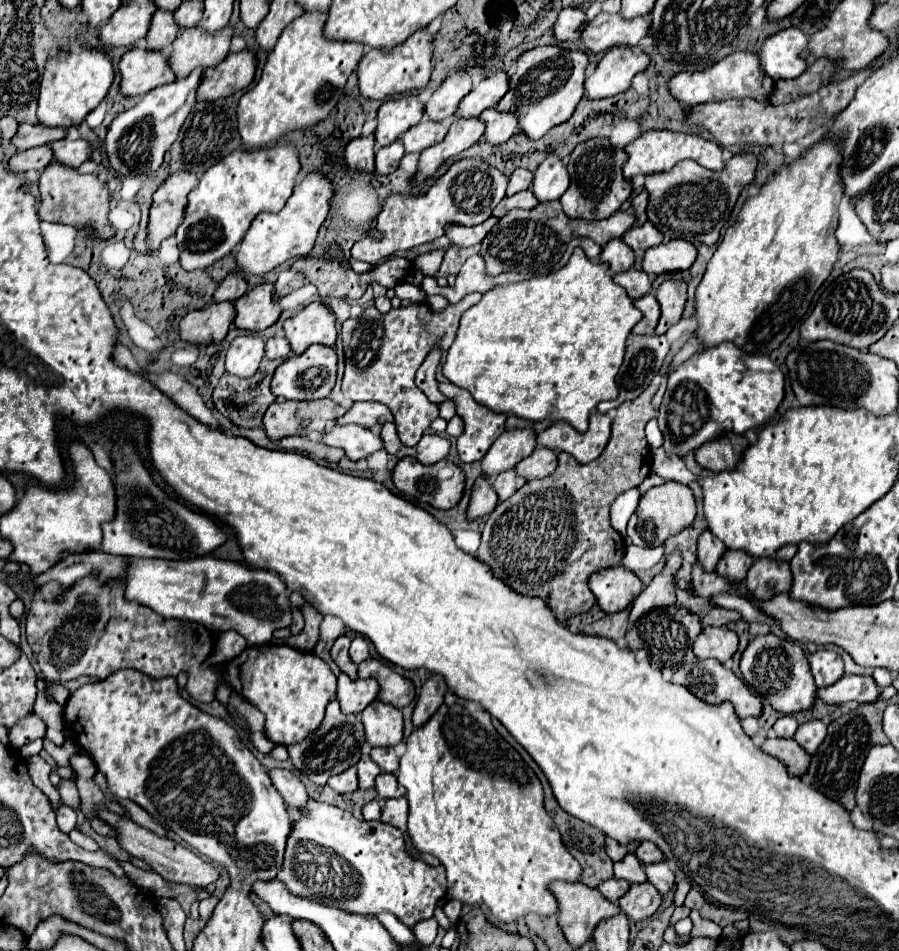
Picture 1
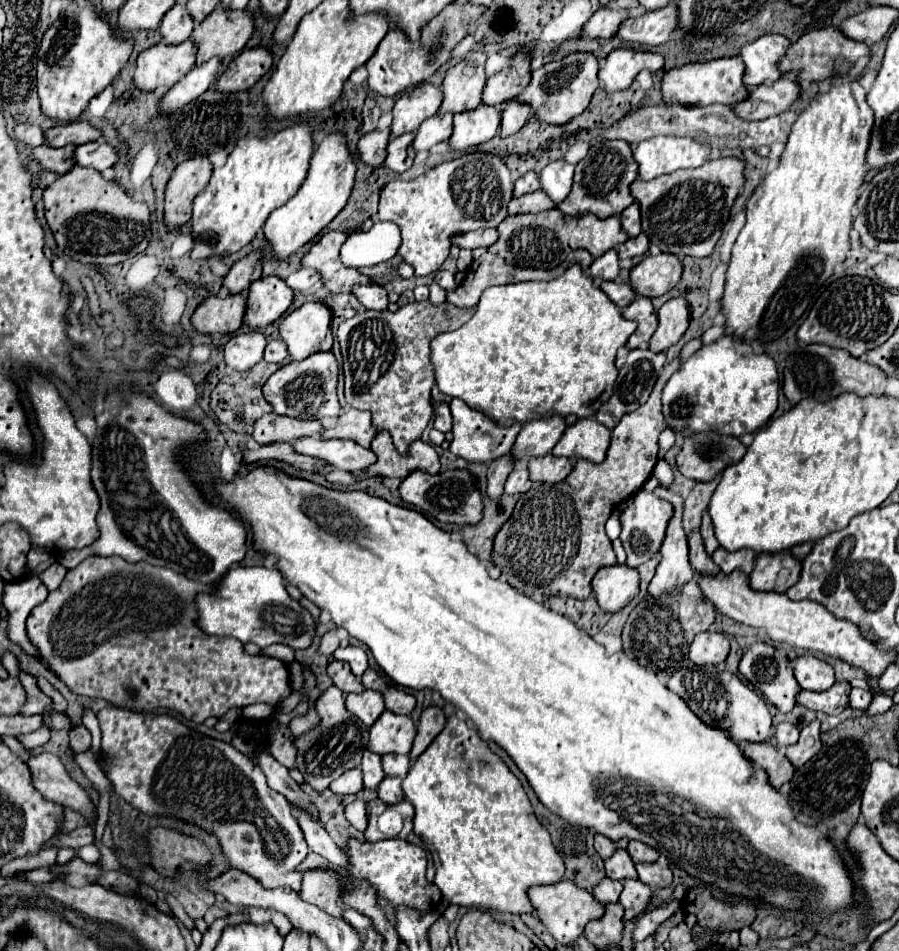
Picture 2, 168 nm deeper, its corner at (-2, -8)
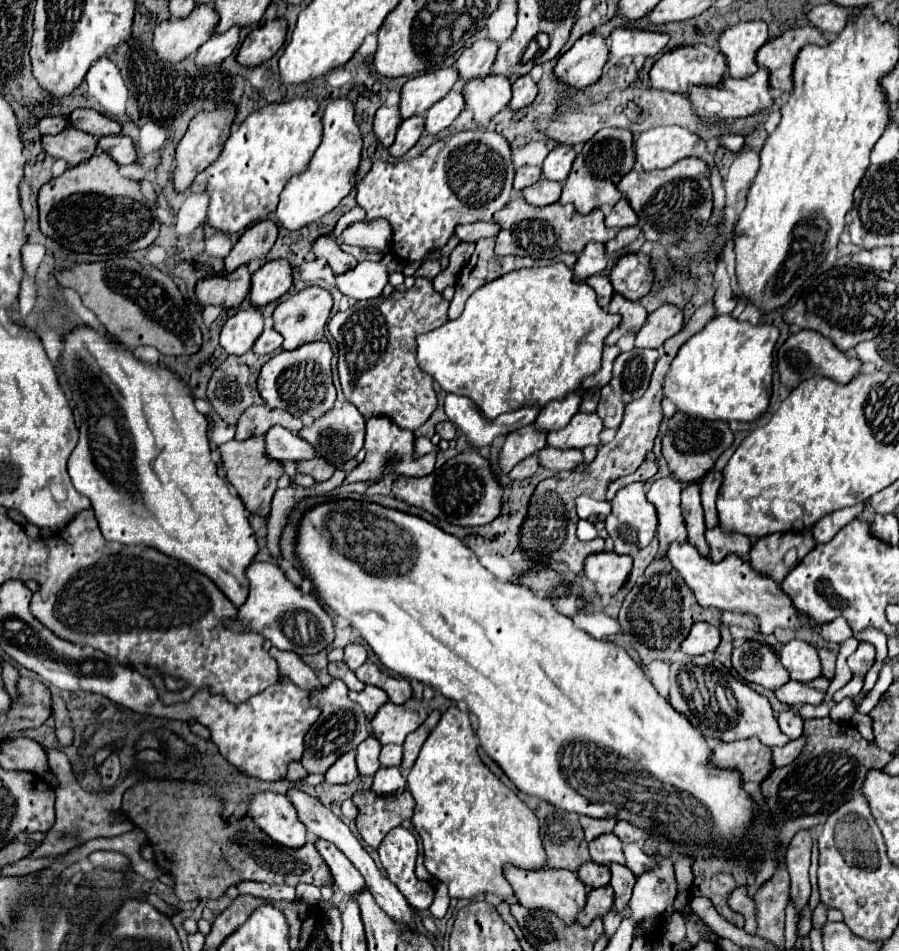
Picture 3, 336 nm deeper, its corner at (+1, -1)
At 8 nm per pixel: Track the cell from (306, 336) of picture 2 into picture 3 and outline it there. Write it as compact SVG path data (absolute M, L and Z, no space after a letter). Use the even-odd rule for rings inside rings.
M306 287L300 293L292 295L290 299L280 301L272 317L274 317L274 329L284 337L282 347L290 351L290 349L298 349L304 343L322 341L330 309L332 309L332 295L322 287Z

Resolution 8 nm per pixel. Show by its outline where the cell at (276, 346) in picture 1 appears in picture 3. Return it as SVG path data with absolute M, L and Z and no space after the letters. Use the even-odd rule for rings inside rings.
M264 329L264 333L258 337L258 341L254 343L252 351L262 355L262 353L272 353L278 347L282 347L282 335L274 329Z

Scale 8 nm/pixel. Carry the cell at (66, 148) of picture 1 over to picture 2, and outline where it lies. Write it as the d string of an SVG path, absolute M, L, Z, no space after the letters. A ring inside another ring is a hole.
M87 142L77 148L75 160L79 162L79 166L91 166L103 172L119 162L119 152L107 142Z

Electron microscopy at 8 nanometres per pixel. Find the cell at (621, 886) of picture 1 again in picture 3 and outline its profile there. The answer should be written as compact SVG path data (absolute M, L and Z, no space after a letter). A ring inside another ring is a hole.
M588 861L588 863L582 865L582 869L578 869L578 877L590 889L598 889L598 887L610 883L610 869L606 865L598 865L594 861Z

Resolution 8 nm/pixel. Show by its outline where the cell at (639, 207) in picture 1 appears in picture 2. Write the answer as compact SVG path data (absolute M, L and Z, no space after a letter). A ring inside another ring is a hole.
M633 202L629 208L621 214L621 228L627 232L627 236L635 238L641 232L641 218L639 218L639 204Z

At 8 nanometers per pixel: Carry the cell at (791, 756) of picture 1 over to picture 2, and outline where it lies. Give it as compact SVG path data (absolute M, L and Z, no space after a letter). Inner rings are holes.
M755 742L755 744L747 744L743 750L745 758L757 766L761 766L767 776L769 776L769 784L773 788L781 788L785 782L789 782L793 778L793 766L789 764L789 760L785 760L785 756L781 756L771 744L767 742Z

